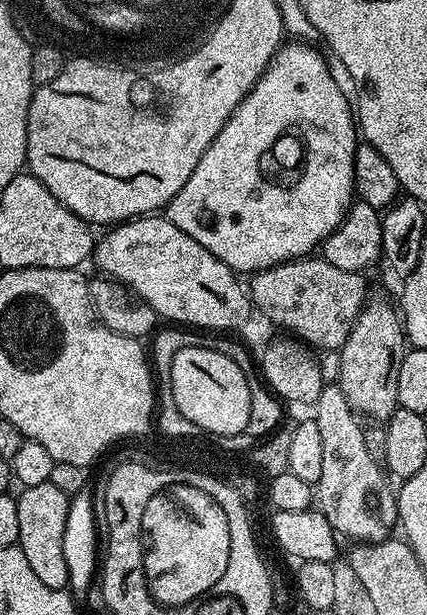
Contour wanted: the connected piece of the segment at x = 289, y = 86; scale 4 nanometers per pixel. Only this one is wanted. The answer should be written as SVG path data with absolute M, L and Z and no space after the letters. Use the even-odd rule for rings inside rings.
M286 41L277 51L277 55L269 61L269 67L265 69L261 79L250 88L249 95L233 109L232 116L227 120L227 124L223 124L219 136L211 140L199 164L195 164L195 172L191 172L187 184L183 184L183 188L179 188L179 192L169 201L167 217L175 224L175 228L179 228L179 232L187 232L191 240L203 244L203 248L207 248L211 256L223 260L223 264L227 264L238 275L252 276L259 270L277 266L281 262L289 262L292 258L312 255L316 251L313 249L316 246L318 249L325 238L331 236L331 232L335 232L335 228L345 219L345 213L354 201L353 165L359 145L359 127L355 121L354 107L349 107L348 96L341 91L336 76L329 71L329 66L325 63L326 55L322 54L305 42Z

